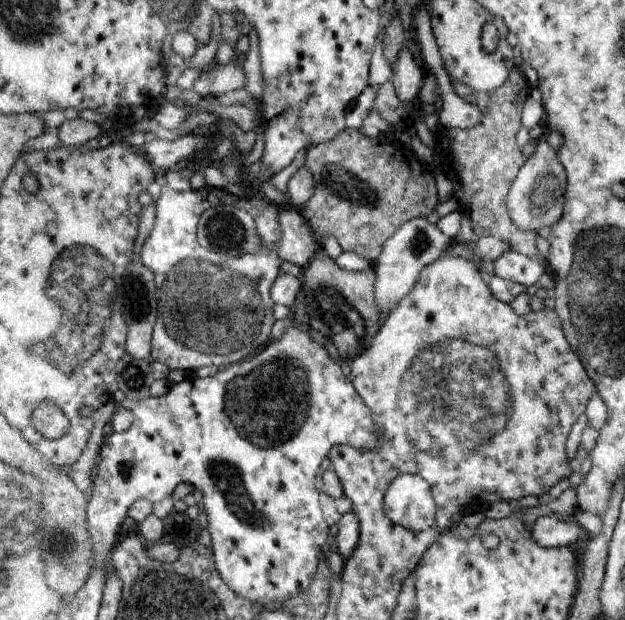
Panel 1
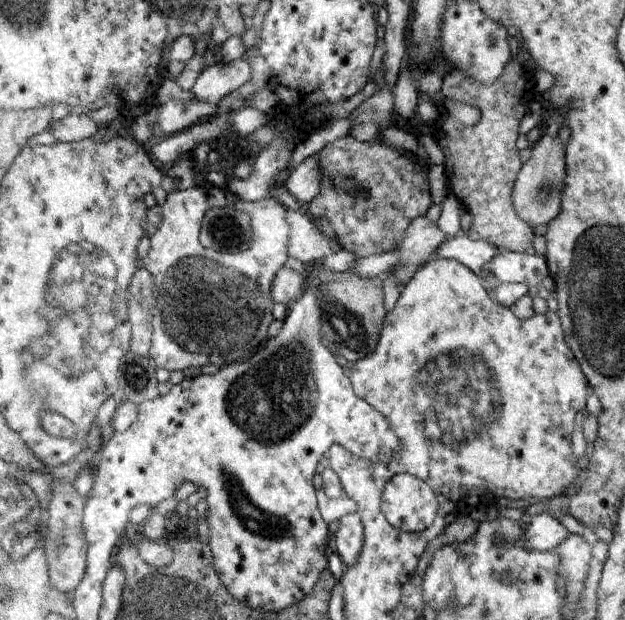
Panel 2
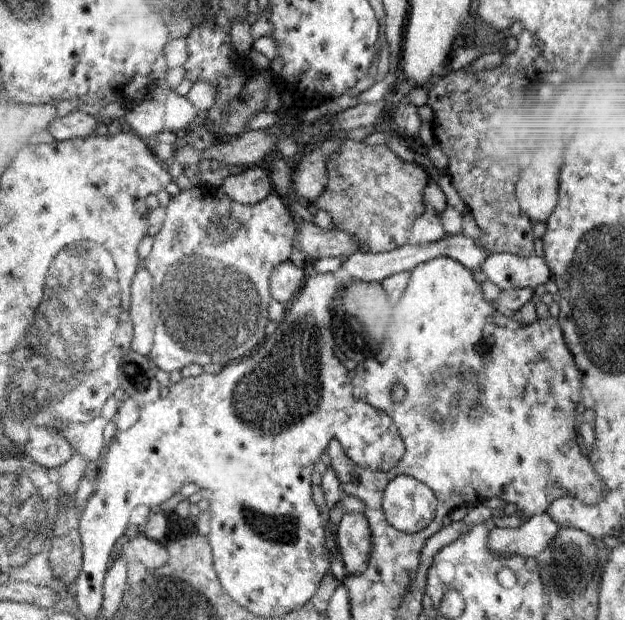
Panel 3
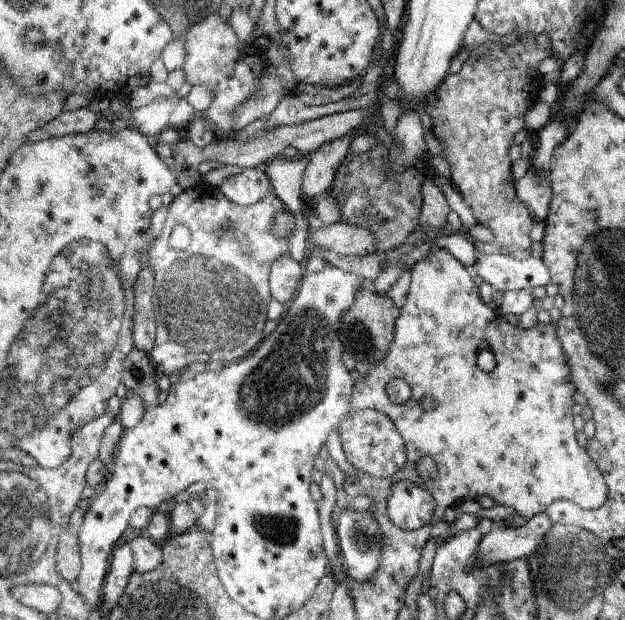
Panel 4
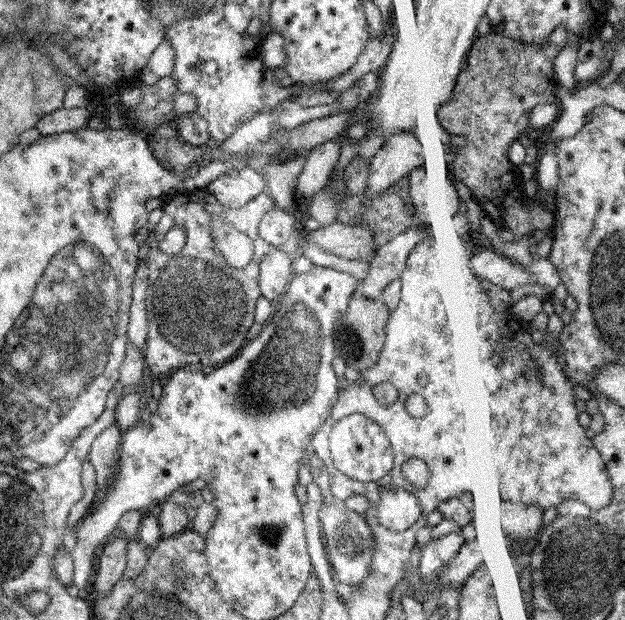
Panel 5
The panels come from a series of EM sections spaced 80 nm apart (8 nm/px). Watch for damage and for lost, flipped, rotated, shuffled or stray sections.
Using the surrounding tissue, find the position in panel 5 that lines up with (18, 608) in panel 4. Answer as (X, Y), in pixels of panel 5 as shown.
(7, 610)

